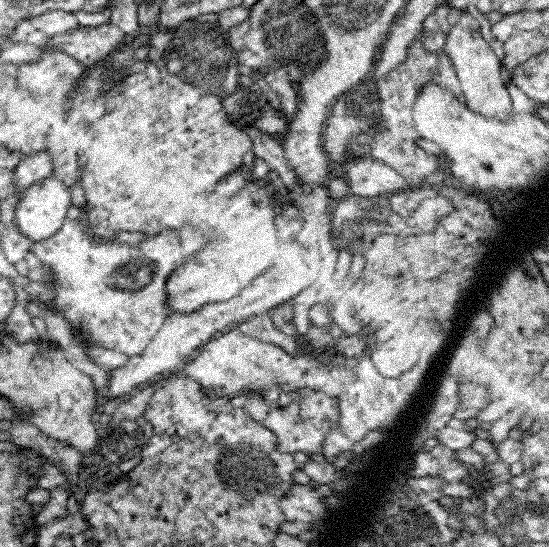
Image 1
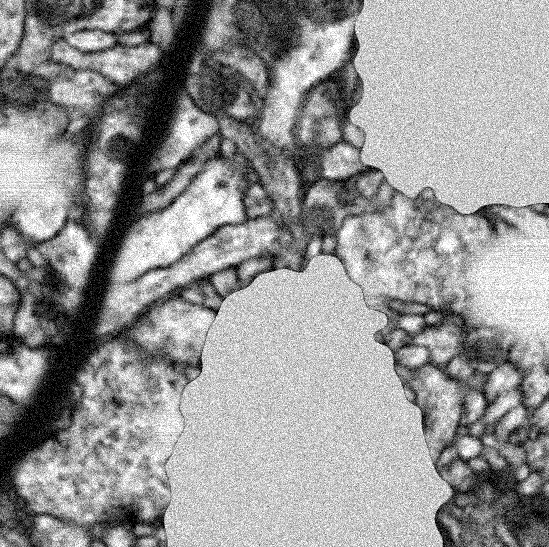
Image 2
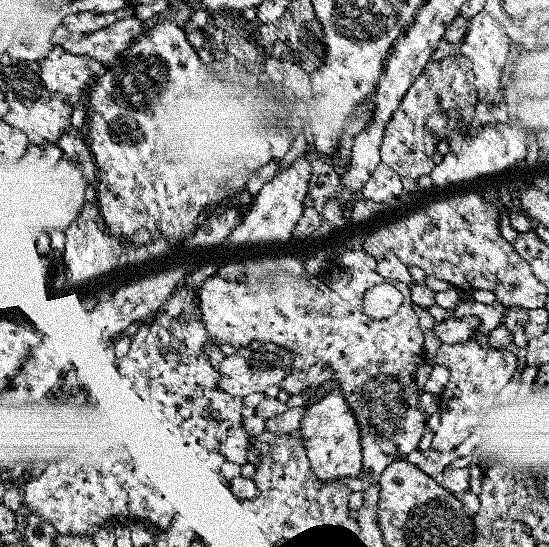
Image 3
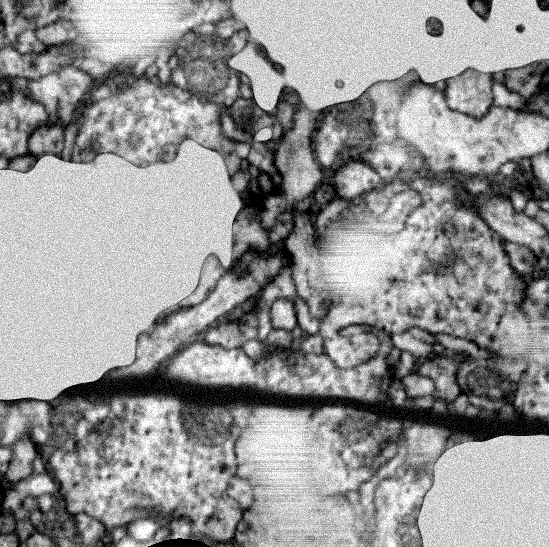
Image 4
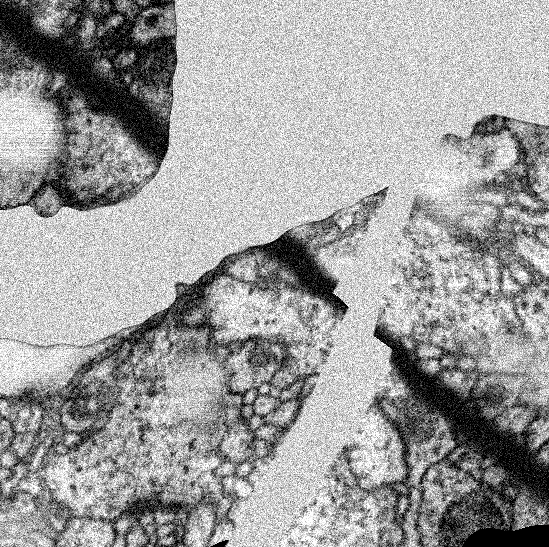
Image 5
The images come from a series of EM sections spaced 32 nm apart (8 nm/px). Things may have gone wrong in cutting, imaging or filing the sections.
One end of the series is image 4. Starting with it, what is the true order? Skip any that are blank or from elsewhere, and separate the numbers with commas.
4, 1, 2, 5, 3

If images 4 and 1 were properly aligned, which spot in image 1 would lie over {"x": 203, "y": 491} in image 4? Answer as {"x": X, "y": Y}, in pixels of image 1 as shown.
{"x": 244, "y": 540}

